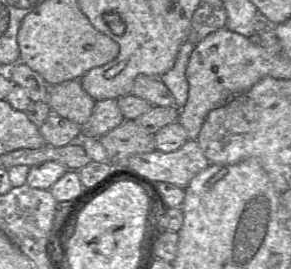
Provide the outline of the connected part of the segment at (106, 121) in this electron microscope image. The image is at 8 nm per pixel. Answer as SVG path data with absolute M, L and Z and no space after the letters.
M117 99L95 101L91 117L81 125L81 138L100 138L124 120Z

